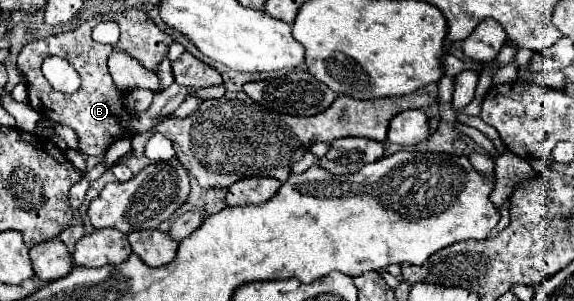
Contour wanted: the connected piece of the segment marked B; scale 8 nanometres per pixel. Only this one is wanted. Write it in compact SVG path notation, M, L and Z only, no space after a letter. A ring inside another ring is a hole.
M92 17L88 21L84 21L78 29L68 31L68 33L60 33L60 35L50 35L42 41L34 41L28 43L20 55L18 55L18 69L24 77L24 83L28 87L28 103L34 111L40 113L40 117L46 117L52 123L60 123L60 125L68 125L70 129L74 129L74 133L78 135L78 143L80 143L80 151L84 155L102 155L106 153L106 149L132 133L132 113L126 109L126 97L128 91L126 89L118 89L110 77L108 71L108 55L112 53L112 45L102 45L96 43L92 39L92 29L94 25L100 21L102 17ZM46 57L62 57L66 59L80 75L82 85L76 93L68 95L62 91L56 91L46 77L42 75L42 61Z

